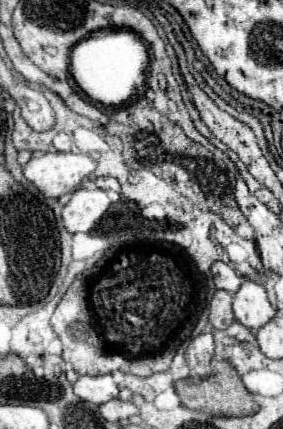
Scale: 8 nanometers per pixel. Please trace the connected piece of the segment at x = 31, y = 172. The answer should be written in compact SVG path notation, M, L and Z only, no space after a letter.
M40 152L24 166L24 176L50 198L74 192L84 178L90 178L96 162L88 154L72 152Z

